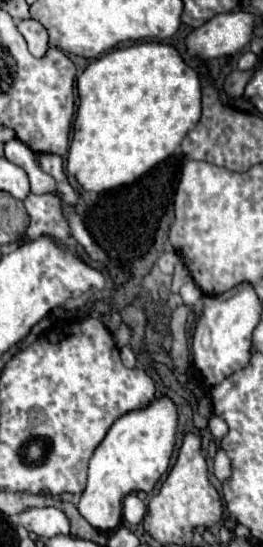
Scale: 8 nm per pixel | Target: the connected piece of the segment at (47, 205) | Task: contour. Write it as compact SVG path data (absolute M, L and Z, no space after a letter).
M28 195L24 201L26 213L30 217L30 225L26 235L34 241L42 235L52 237L58 245L62 245L70 237L70 227L62 215L60 201L56 195Z

